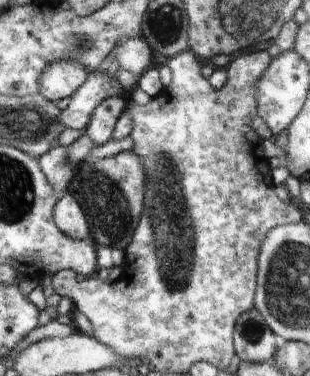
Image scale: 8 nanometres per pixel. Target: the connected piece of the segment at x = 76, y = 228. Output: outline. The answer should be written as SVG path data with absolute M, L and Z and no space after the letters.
M65 192L63 198L55 204L54 223L62 234L66 234L75 241L81 238L91 239L83 210L70 192Z

